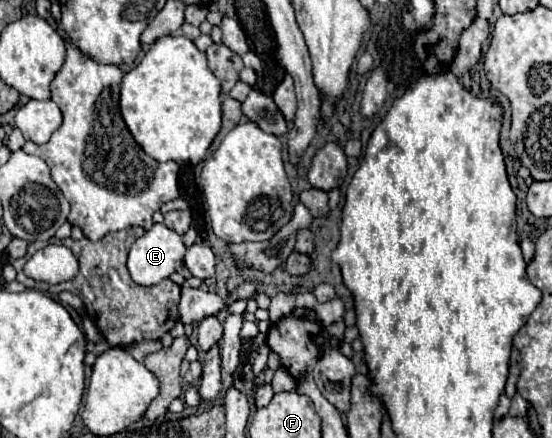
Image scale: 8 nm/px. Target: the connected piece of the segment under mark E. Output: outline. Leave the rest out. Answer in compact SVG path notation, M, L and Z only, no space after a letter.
M155 223L133 243L127 269L137 285L151 287L171 277L183 265L183 255L185 245L181 235L167 229L163 223Z

